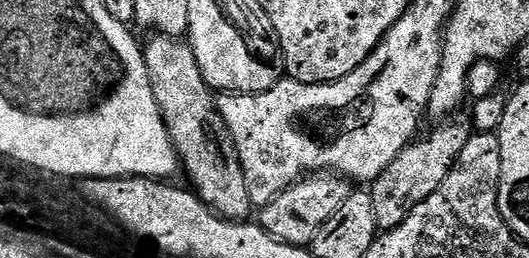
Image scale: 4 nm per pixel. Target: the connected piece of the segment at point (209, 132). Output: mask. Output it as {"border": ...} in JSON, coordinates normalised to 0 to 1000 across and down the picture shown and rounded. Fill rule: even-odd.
{"border":[[[295,132],[289,143],[282,171],[270,174],[284,333],[333,574],[344,667],[355,678],[361,740],[410,837],[467,857],[474,841],[469,833],[480,822],[480,795],[465,721],[461,624],[442,566],[442,535],[420,442],[408,422],[403,345],[395,341],[389,302],[382,302],[382,271],[374,271],[363,174],[331,140]]]}

